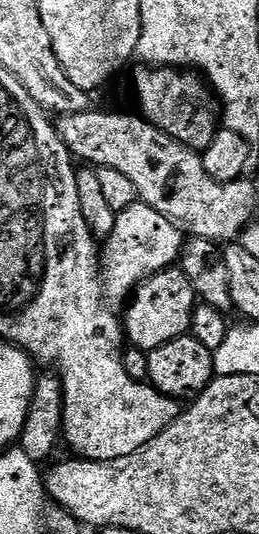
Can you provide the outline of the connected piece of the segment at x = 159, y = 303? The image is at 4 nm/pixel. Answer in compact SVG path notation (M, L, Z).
M172 266L143 281L135 289L125 308L125 336L136 348L152 352L155 348L173 342L179 336L188 335L191 316L197 307L197 297L192 277Z

